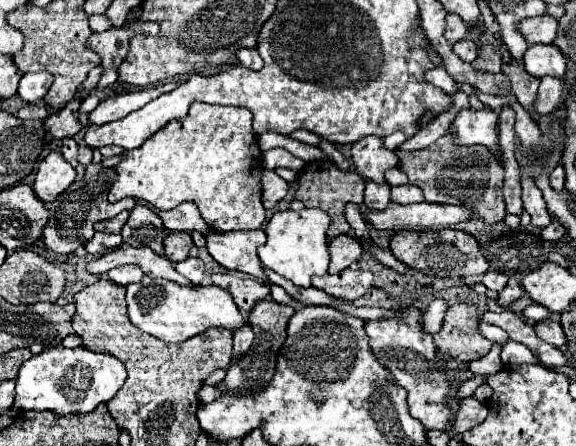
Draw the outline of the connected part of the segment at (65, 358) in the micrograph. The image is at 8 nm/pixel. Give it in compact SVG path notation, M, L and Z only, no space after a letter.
M54 346L42 350L20 366L16 378L16 400L18 410L52 410L60 416L74 412L92 412L100 402L108 402L126 380L124 364L112 354L92 352L84 346L64 348Z

